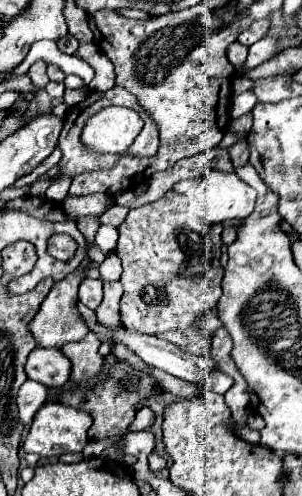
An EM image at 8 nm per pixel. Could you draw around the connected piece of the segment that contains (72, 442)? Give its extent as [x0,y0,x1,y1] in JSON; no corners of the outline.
[22,403,92,457]

